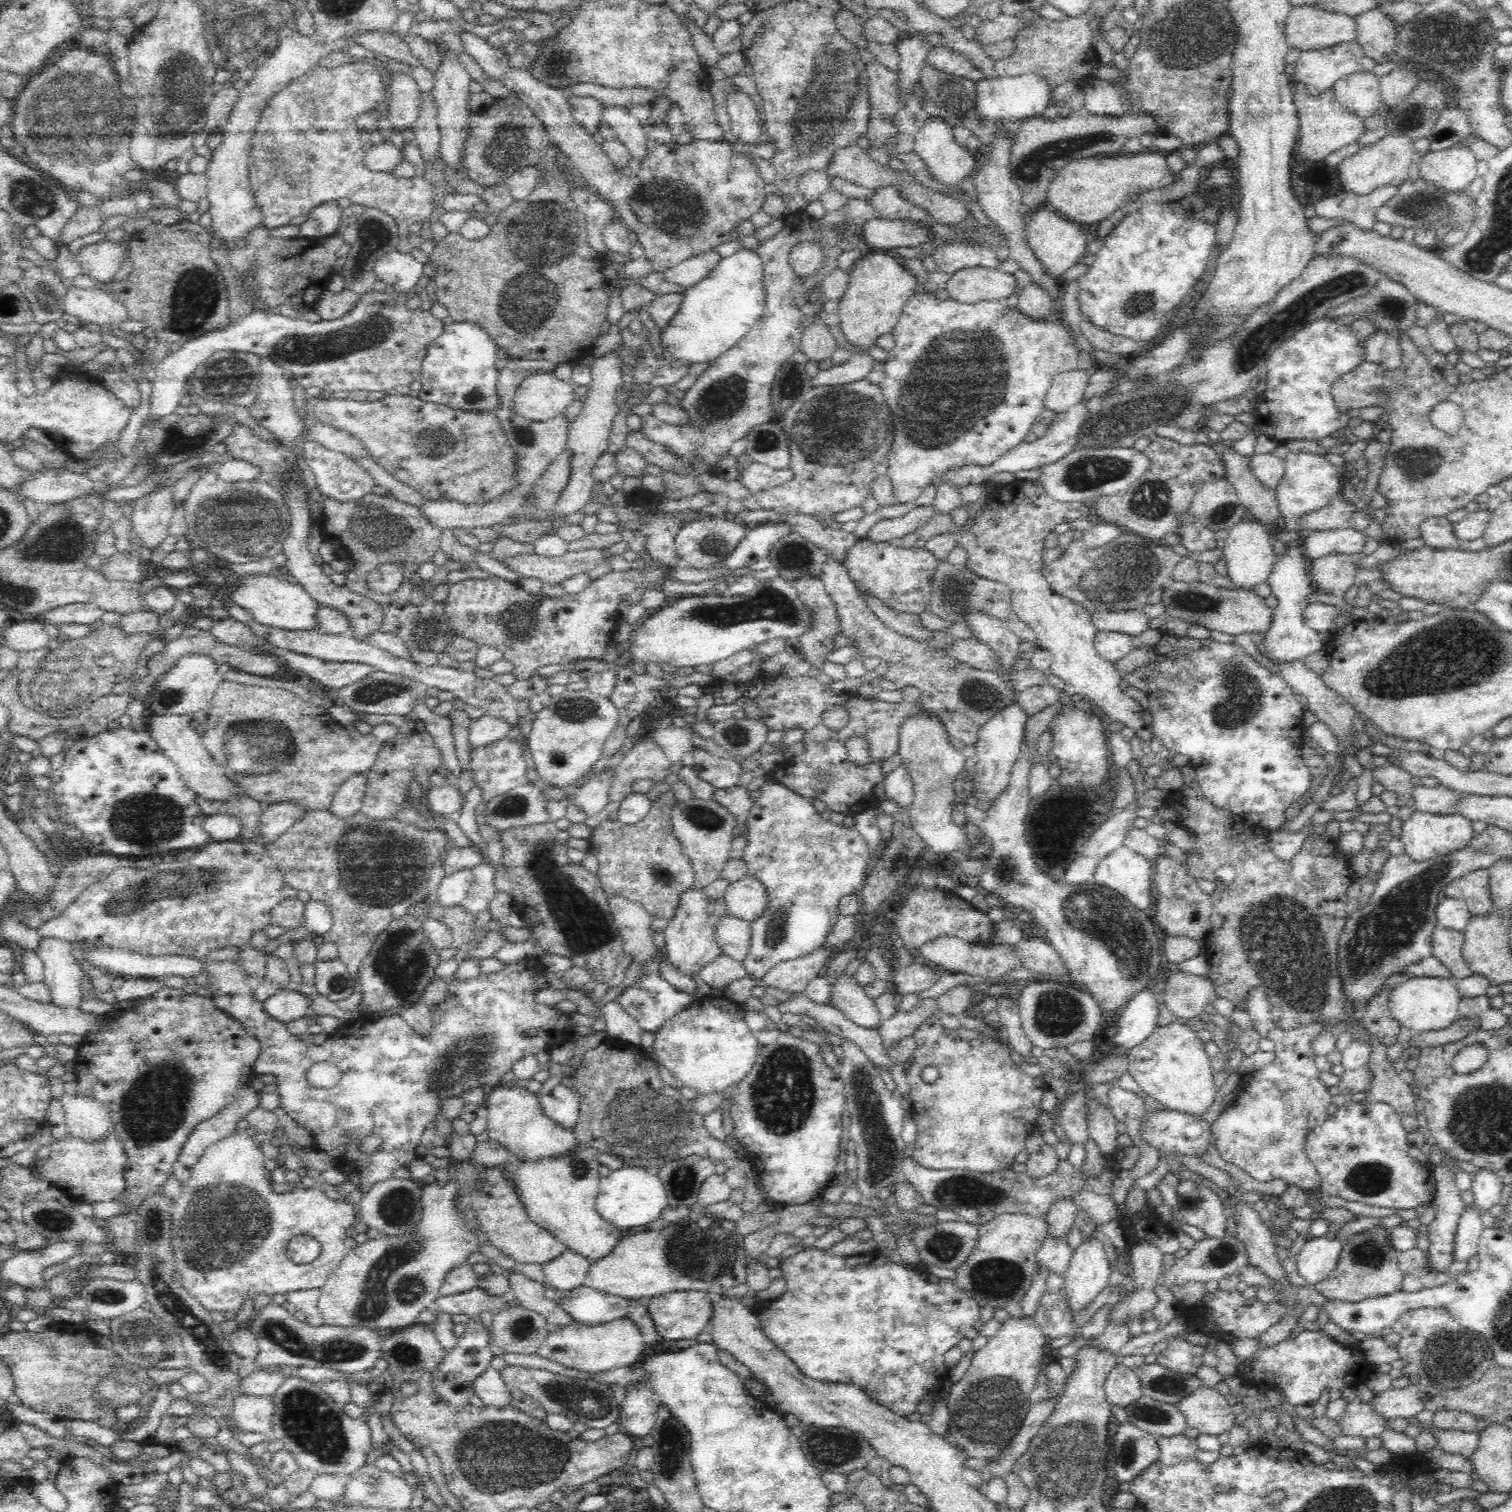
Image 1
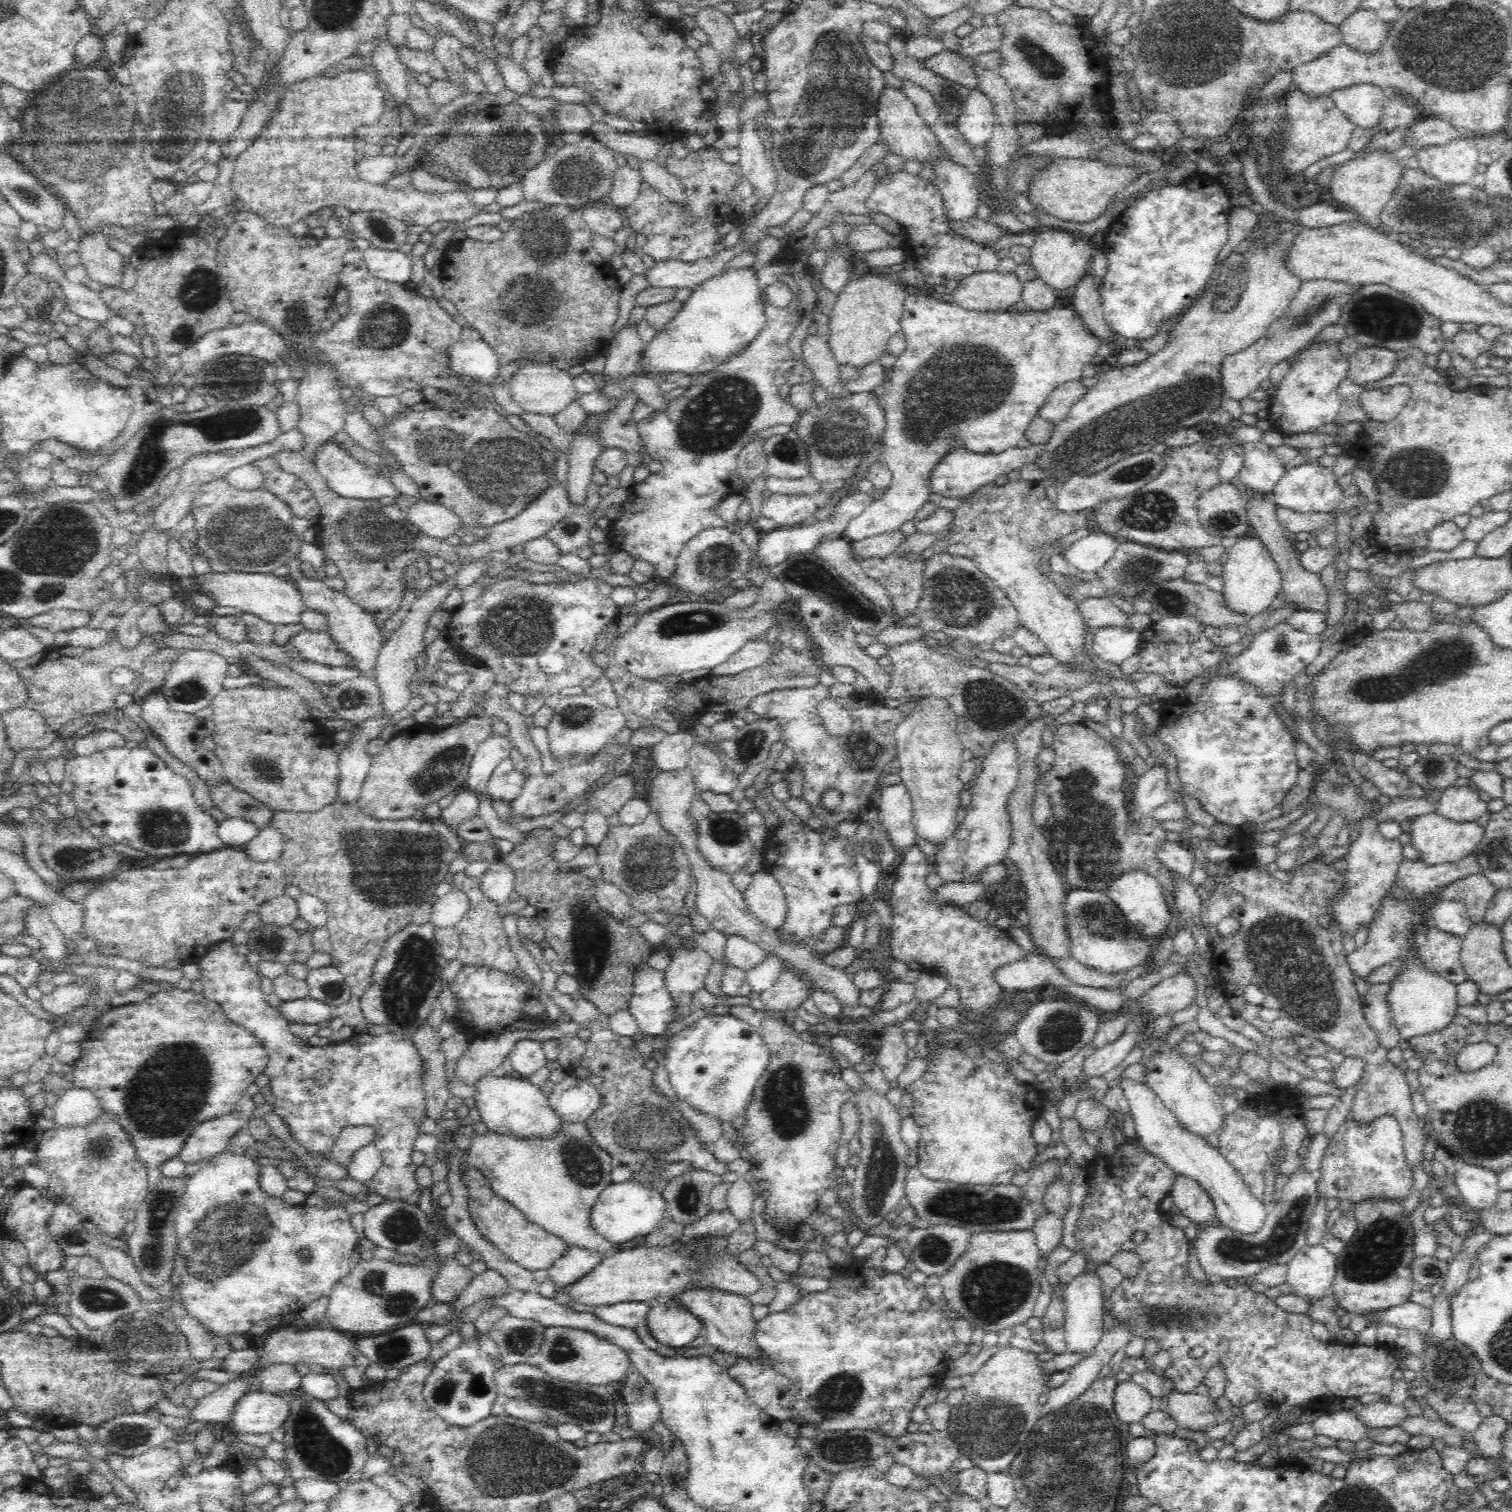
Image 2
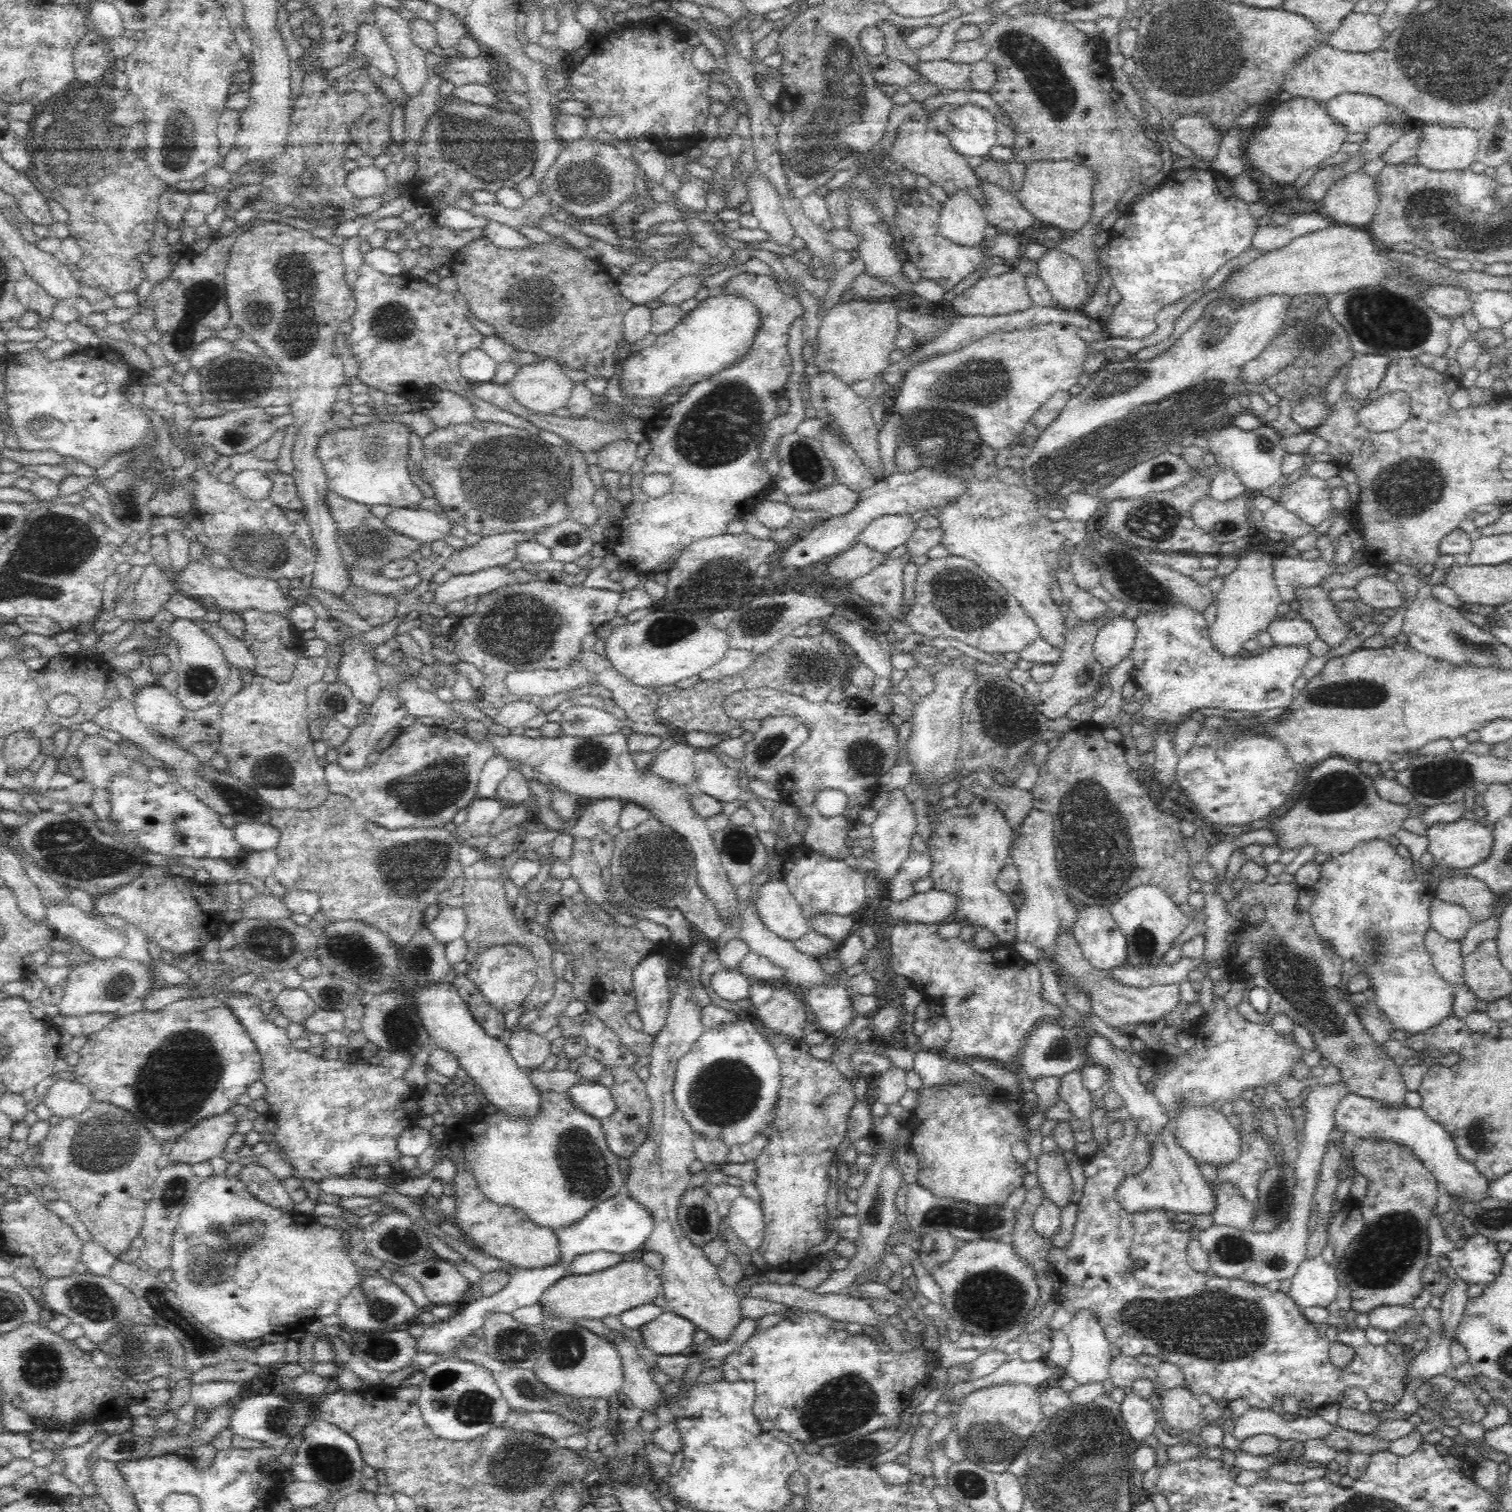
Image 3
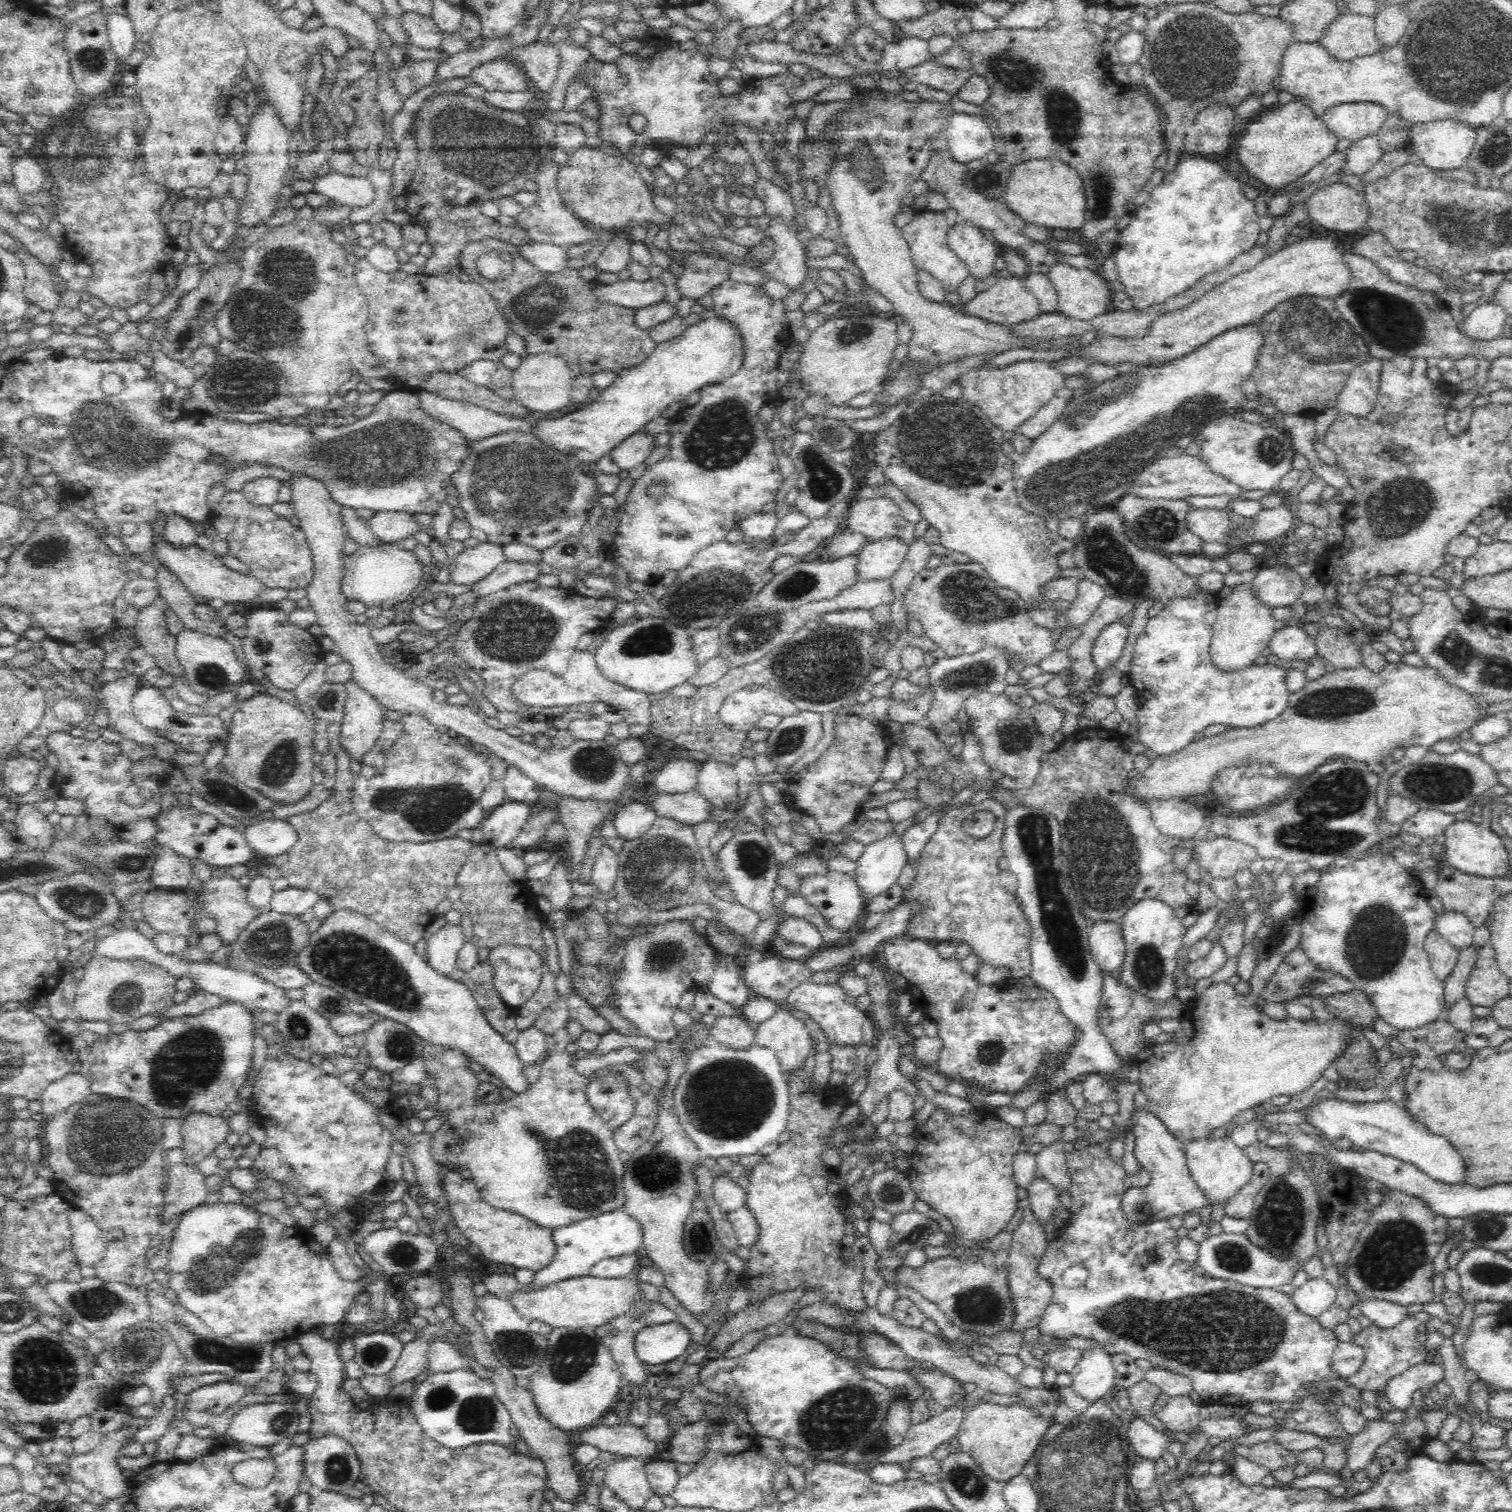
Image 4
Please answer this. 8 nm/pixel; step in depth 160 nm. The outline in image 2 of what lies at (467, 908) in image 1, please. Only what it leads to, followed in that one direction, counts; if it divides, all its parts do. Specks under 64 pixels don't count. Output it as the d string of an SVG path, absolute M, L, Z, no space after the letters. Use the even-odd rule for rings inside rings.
M501 862L488 866L488 870L482 874L480 894L489 899L494 904L502 905L511 900L514 886L514 873Z

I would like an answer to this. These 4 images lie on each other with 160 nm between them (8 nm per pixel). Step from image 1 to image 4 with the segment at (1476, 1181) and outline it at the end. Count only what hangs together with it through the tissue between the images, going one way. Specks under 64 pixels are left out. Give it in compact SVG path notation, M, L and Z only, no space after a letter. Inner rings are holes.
M1332 1099L1326 1100L1320 1105L1312 1104L1310 1108L1306 1122L1318 1129L1325 1139L1335 1141L1340 1138L1346 1138L1358 1148L1368 1151L1374 1150L1386 1156L1409 1162L1430 1178L1448 1185L1464 1185L1466 1183L1466 1163L1462 1160L1462 1156L1458 1154L1458 1150L1454 1148L1454 1144L1447 1136L1431 1132L1426 1127L1426 1123L1415 1118L1402 1103L1395 1103L1390 1099L1380 1102L1357 1102L1356 1100L1349 1102L1348 1100Z

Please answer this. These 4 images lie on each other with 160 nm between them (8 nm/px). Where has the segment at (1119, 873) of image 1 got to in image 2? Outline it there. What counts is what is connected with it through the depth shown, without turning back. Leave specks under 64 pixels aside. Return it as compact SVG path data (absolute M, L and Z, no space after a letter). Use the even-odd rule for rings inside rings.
M1126 870L1114 880L1107 884L1105 893L1110 896L1110 900L1120 909L1126 922L1132 929L1144 933L1148 940L1160 940L1162 934L1167 931L1171 923L1171 909L1168 896L1163 890L1163 886L1158 880L1151 876L1146 870Z

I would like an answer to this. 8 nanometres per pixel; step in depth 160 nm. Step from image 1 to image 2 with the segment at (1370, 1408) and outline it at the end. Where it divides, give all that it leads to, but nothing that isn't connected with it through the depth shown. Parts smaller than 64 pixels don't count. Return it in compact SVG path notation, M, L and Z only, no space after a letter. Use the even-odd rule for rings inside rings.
M1345 1409L1342 1412L1320 1413L1311 1420L1314 1432L1334 1440L1352 1440L1356 1442L1366 1438L1370 1432L1370 1425L1362 1421L1362 1417Z

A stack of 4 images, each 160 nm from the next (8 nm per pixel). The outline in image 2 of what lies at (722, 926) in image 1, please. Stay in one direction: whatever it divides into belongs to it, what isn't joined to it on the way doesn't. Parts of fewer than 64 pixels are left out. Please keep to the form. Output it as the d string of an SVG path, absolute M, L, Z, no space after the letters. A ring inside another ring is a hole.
M740 934L726 935L725 958L728 965L748 970L762 962L764 951L752 939Z

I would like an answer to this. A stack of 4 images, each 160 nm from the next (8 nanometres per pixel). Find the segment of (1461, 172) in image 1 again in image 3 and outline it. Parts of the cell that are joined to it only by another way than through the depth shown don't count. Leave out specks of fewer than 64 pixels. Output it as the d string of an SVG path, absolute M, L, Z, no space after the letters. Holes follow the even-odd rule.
M1439 125L1423 127L1417 164L1427 170L1452 173L1467 170L1475 162L1479 141L1473 129Z

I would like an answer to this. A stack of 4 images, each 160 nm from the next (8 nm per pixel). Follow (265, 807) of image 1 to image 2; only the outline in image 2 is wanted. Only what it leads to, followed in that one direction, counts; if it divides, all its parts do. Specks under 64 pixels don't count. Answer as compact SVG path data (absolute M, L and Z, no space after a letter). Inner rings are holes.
M270 821L264 828L259 828L254 838L244 848L254 861L277 860L283 851L284 833Z

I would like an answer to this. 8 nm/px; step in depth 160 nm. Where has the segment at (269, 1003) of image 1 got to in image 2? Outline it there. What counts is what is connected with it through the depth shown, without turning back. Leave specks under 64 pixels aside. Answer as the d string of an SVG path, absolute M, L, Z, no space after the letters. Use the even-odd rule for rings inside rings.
M310 996L282 1001L276 1008L288 1023L318 1024L333 1015L333 1009Z

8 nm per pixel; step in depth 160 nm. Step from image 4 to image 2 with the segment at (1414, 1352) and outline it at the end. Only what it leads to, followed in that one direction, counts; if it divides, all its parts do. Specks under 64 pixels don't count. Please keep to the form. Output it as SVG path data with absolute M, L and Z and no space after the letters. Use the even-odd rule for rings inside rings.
M1136 1136L1120 1143L1113 1158L1097 1155L1085 1170L1090 1188L1074 1232L1078 1251L1086 1258L1086 1269L1096 1270L1102 1264L1111 1263L1112 1257L1122 1250L1138 1254L1138 1274L1123 1278L1110 1294L1110 1315L1120 1321L1130 1321L1132 1336L1140 1336L1144 1340L1152 1338L1162 1350L1170 1353L1172 1362L1162 1376L1166 1376L1166 1380L1174 1384L1176 1391L1193 1391L1203 1384L1210 1366L1220 1365L1224 1367L1226 1379L1223 1394L1233 1404L1234 1409L1239 1409L1254 1399L1266 1402L1269 1408L1282 1403L1289 1404L1292 1408L1305 1408L1311 1402L1335 1402L1347 1397L1360 1398L1364 1394L1379 1394L1381 1398L1388 1398L1394 1382L1392 1376L1398 1368L1392 1354L1377 1348L1376 1345L1321 1342L1310 1332L1313 1321L1309 1316L1280 1310L1273 1299L1264 1293L1256 1293L1244 1283L1238 1283L1236 1279L1217 1279L1206 1283L1190 1276L1187 1260L1190 1241L1186 1239L1184 1232L1175 1231L1169 1222L1164 1221L1159 1208L1179 1174L1164 1160L1146 1153L1146 1150L1140 1147ZM1138 1231L1146 1234L1140 1244L1134 1242L1134 1234Z

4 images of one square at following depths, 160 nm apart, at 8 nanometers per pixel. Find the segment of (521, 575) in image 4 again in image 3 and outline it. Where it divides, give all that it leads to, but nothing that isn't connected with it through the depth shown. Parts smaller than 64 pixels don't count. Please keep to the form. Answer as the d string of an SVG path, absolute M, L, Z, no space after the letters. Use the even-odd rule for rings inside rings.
M505 565L487 567L465 575L451 575L447 582L434 586L432 604L448 607L454 601L464 600L470 596L481 597L499 588L504 588L514 581L512 570Z

